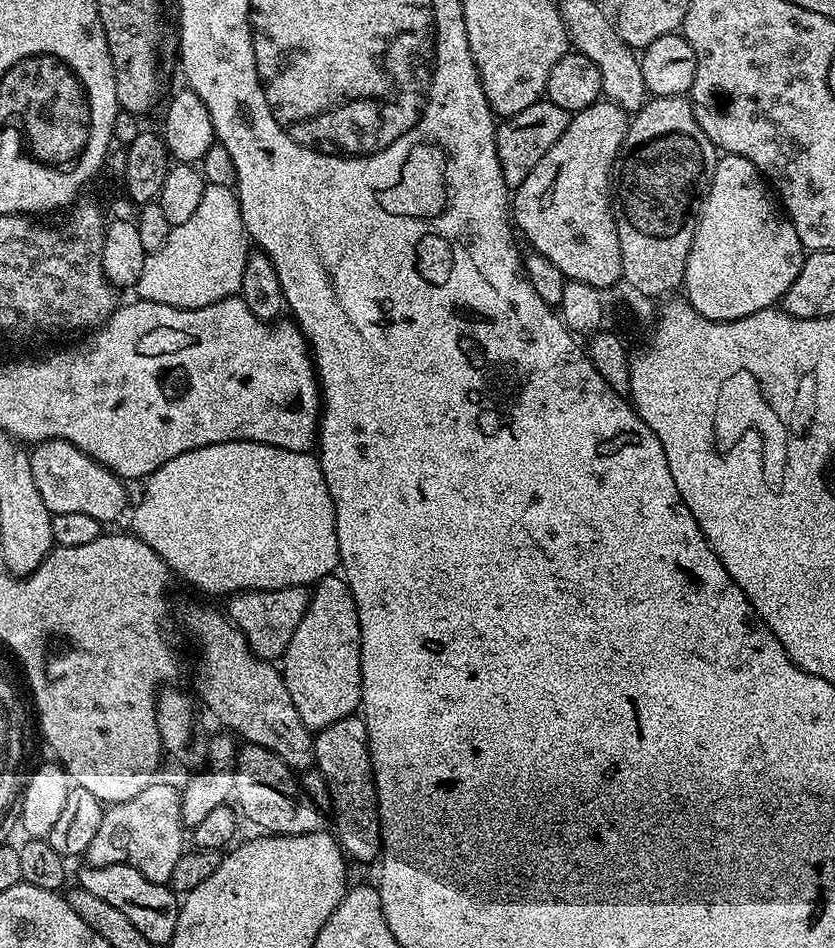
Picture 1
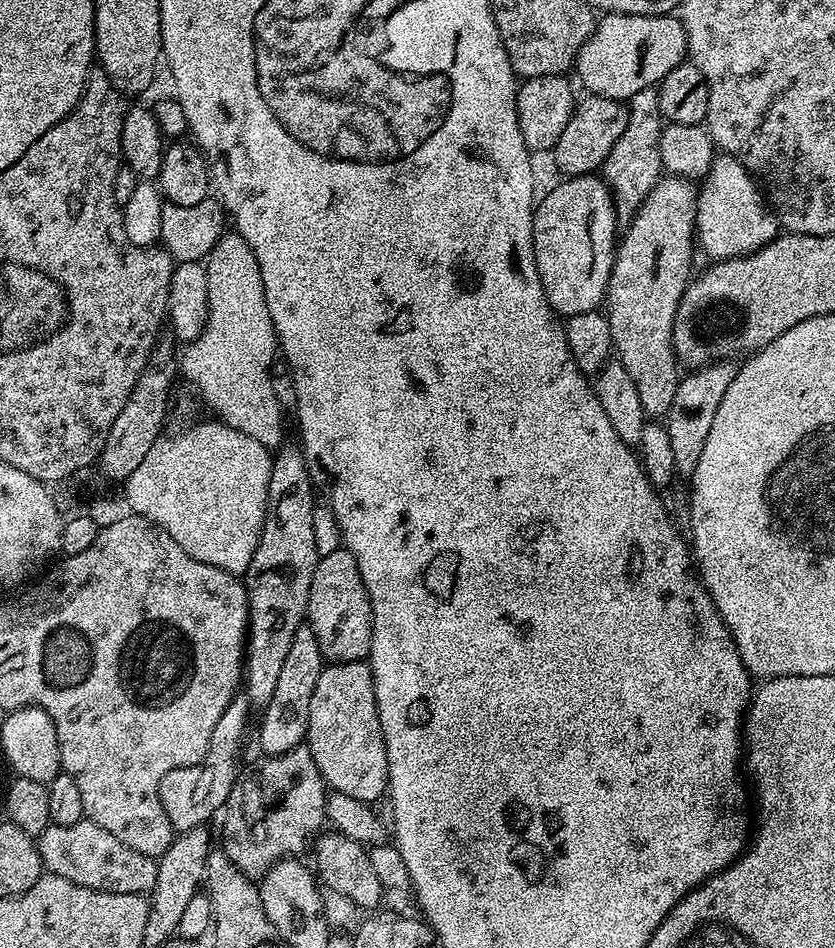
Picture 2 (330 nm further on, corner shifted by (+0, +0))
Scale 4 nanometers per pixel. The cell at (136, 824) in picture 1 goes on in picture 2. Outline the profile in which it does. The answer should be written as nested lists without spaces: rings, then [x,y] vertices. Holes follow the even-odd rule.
[[[240,694],[235,696],[230,706],[222,710],[222,718],[218,718],[218,726],[214,726],[214,734],[210,734],[210,746],[204,761],[194,766],[182,766],[178,770],[170,770],[170,774],[162,777],[160,801],[162,810],[166,810],[166,818],[170,818],[173,833],[190,832],[195,827],[207,825],[209,823],[207,820],[215,812],[217,815],[223,809],[236,781],[238,769],[241,767],[240,751],[244,748],[248,712],[250,713],[250,705],[247,699]]]

